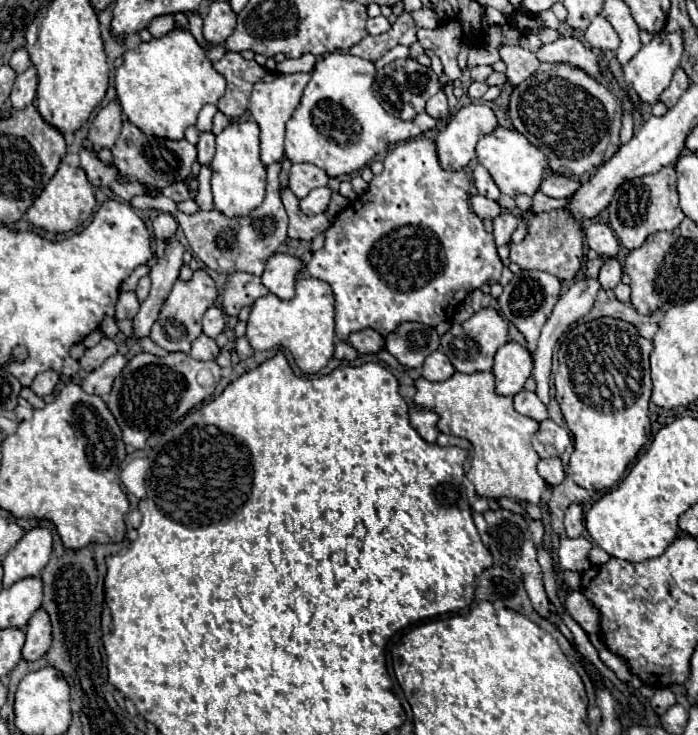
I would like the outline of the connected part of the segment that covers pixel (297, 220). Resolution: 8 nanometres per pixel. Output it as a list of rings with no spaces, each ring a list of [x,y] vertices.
[[[287,158],[281,160],[281,198],[283,198],[283,204],[285,204],[285,210],[289,214],[289,238],[293,240],[305,240],[305,242],[311,242],[313,238],[317,238],[321,232],[325,232],[331,222],[333,222],[333,216],[327,214],[327,212],[321,212],[321,216],[303,216],[297,208],[297,196],[289,190],[287,186],[287,174],[289,174],[289,168],[291,168],[291,162]]]

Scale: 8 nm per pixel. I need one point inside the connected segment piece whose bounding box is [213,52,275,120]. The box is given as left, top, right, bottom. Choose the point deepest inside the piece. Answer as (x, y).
(241, 74)

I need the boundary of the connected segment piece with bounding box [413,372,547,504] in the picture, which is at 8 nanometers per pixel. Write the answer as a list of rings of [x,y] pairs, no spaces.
[[[455,372],[453,376],[441,382],[431,382],[419,376],[413,380],[413,386],[417,390],[413,396],[415,406],[439,414],[439,432],[463,436],[473,444],[473,460],[467,478],[473,482],[475,492],[479,496],[495,500],[499,496],[507,496],[515,502],[527,500],[533,504],[541,500],[541,494],[547,484],[537,474],[535,466],[539,462],[539,454],[531,446],[533,436],[539,430],[539,422],[517,414],[511,396],[495,394],[493,372]]]

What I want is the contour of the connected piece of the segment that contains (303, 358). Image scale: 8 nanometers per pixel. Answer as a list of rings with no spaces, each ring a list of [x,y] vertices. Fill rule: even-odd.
[[[303,276],[295,284],[293,300],[281,302],[277,296],[267,294],[253,302],[251,314],[247,320],[247,340],[255,352],[283,346],[293,354],[295,364],[303,374],[317,374],[329,362],[335,350],[335,306],[333,304],[335,300],[329,284],[311,276]]]

